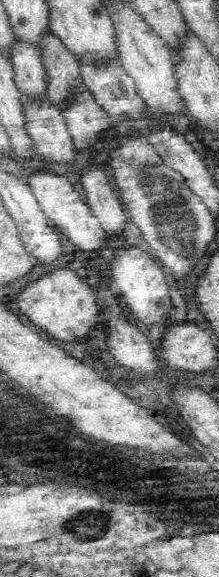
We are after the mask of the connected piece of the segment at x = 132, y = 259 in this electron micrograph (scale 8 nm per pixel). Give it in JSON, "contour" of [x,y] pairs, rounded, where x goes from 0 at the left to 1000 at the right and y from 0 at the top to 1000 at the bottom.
{"contour":[[[630,432],[598,435],[548,435],[543,442],[516,454],[507,468],[516,478],[502,482],[507,510],[543,522],[548,527],[575,527],[566,534],[584,537],[603,562],[639,565],[731,565],[776,555],[776,537],[785,537],[785,520],[767,503],[767,490],[740,463],[717,463],[689,447],[644,438]]]}

